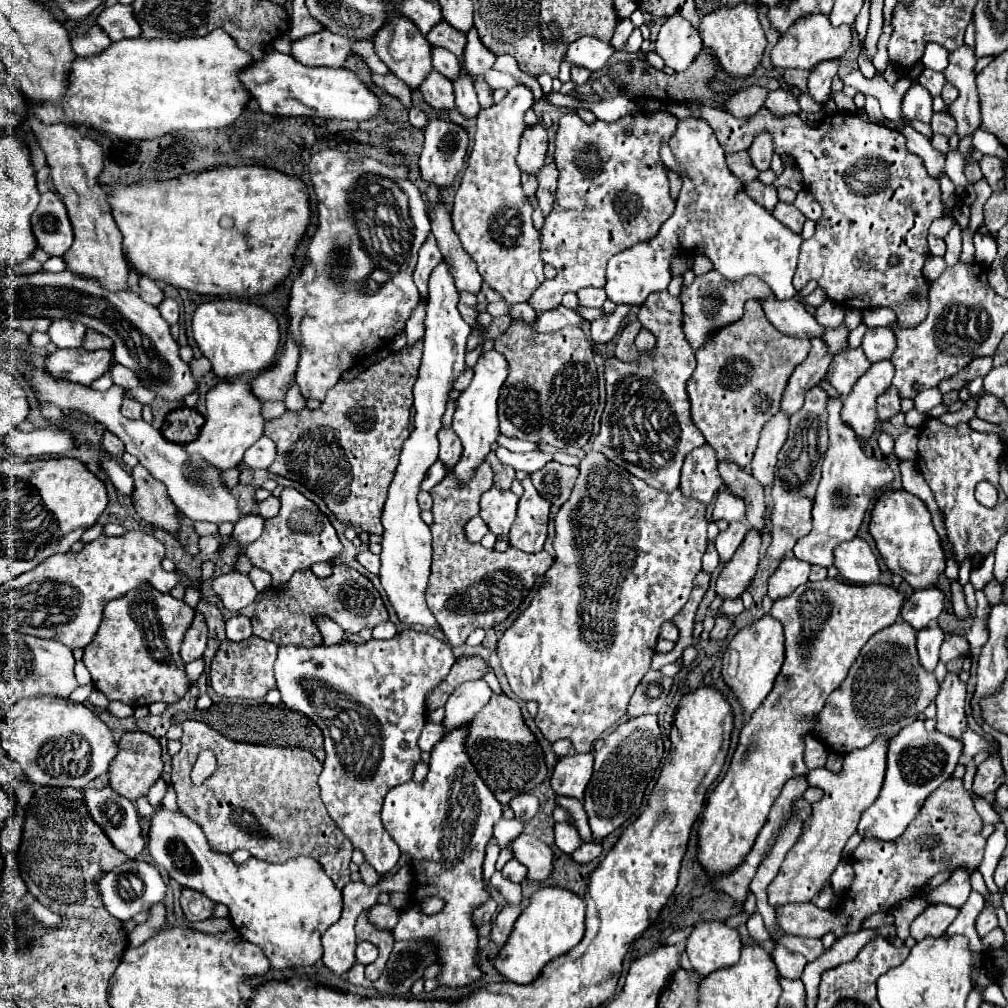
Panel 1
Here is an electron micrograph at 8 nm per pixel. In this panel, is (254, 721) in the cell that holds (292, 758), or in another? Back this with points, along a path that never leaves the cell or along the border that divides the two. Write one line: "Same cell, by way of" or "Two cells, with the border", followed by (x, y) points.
Two cells, with the border (200, 721), (207, 723), (212, 729), (218, 731), (220, 735), (225, 735), (228, 739), (307, 749), (312, 755), (315, 755), (323, 762)

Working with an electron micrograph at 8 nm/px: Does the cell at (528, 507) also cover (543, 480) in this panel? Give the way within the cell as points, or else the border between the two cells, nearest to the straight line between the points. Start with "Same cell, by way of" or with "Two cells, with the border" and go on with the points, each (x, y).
Two cells, with the border (531, 478), (534, 487), (538, 490), (538, 493), (546, 501), (549, 501), (551, 505)

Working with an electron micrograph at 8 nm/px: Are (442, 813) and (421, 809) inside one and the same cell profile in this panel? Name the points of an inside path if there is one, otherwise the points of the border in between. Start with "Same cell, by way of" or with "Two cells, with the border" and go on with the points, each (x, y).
Same cell, by way of (430, 817)

